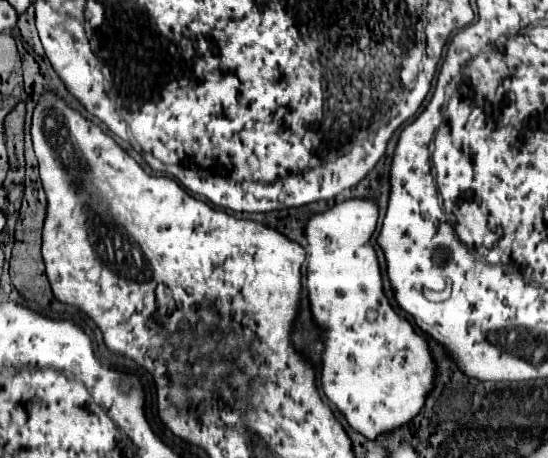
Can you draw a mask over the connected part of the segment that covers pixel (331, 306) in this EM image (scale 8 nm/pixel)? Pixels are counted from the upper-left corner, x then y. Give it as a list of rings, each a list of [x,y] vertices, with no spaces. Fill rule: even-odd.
[[[352,198],[332,206],[324,214],[316,214],[306,224],[306,240],[310,266],[307,267],[307,289],[314,322],[324,330],[322,350],[322,388],[324,394],[340,408],[348,424],[368,440],[400,428],[412,420],[434,386],[434,362],[430,358],[426,338],[418,336],[412,324],[392,312],[390,302],[382,296],[382,278],[378,259],[372,246],[378,219],[378,206],[372,200]]]

